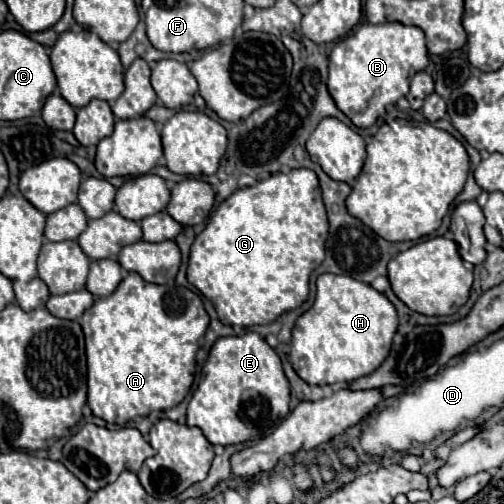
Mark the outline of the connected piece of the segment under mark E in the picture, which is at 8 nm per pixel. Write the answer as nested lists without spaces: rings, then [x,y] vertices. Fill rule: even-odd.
[[[248,332],[244,336],[218,338],[208,354],[208,360],[206,360],[202,372],[204,372],[204,376],[192,394],[186,414],[188,414],[188,424],[200,428],[210,444],[228,446],[228,444],[260,440],[266,432],[270,432],[288,414],[290,384],[282,370],[280,356],[256,332]]]

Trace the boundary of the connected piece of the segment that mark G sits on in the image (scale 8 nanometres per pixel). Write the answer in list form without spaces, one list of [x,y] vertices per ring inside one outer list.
[[[306,168],[292,170],[292,172],[288,172],[288,174],[282,174],[282,172],[280,172],[280,174],[270,176],[268,180],[258,182],[256,186],[236,190],[230,198],[226,198],[226,200],[214,210],[214,214],[210,216],[206,228],[196,236],[196,240],[194,240],[192,248],[190,248],[188,282],[194,284],[208,300],[214,302],[214,308],[216,308],[216,312],[218,312],[222,324],[244,326],[244,328],[250,328],[250,326],[256,326],[256,324],[270,324],[270,322],[274,322],[280,314],[290,312],[290,310],[296,310],[296,308],[300,308],[300,306],[306,302],[308,292],[310,292],[310,290],[308,290],[308,280],[310,280],[312,270],[324,260],[326,238],[328,238],[328,218],[326,218],[326,208],[324,208],[324,202],[322,202],[322,192],[320,192],[318,176],[316,176],[312,170],[306,170]]]

